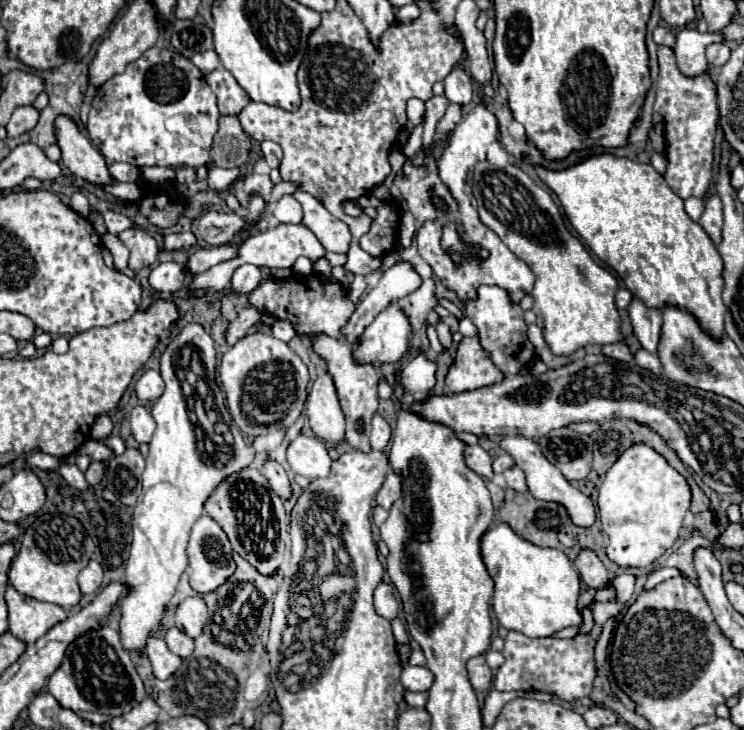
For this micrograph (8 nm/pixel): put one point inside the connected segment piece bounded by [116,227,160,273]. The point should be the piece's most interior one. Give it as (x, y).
(143, 250)

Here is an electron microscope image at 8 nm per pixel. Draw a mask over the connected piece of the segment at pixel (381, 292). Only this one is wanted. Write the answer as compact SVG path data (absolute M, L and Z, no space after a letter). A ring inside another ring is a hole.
M408 263L392 265L380 279L380 283L356 305L356 311L342 327L342 339L348 343L358 343L364 329L374 321L374 317L386 309L386 305L406 297L420 287L420 275Z

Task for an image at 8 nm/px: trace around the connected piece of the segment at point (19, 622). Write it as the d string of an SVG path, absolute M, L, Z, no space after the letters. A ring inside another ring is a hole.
M12 585L6 587L6 603L8 603L8 629L16 639L24 641L26 645L32 645L48 629L52 629L56 623L68 617L68 613L60 605L24 597Z

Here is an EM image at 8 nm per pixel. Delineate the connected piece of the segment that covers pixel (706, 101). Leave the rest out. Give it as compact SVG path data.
M658 47L659 76L656 87L656 103L654 111L664 121L664 135L668 145L668 169L664 173L664 179L668 187L680 197L706 197L708 185L712 179L712 161L714 161L714 133L716 133L716 121L718 121L718 105L716 105L716 87L710 81L710 75L704 73L700 77L684 77L676 67L676 57L670 47Z

